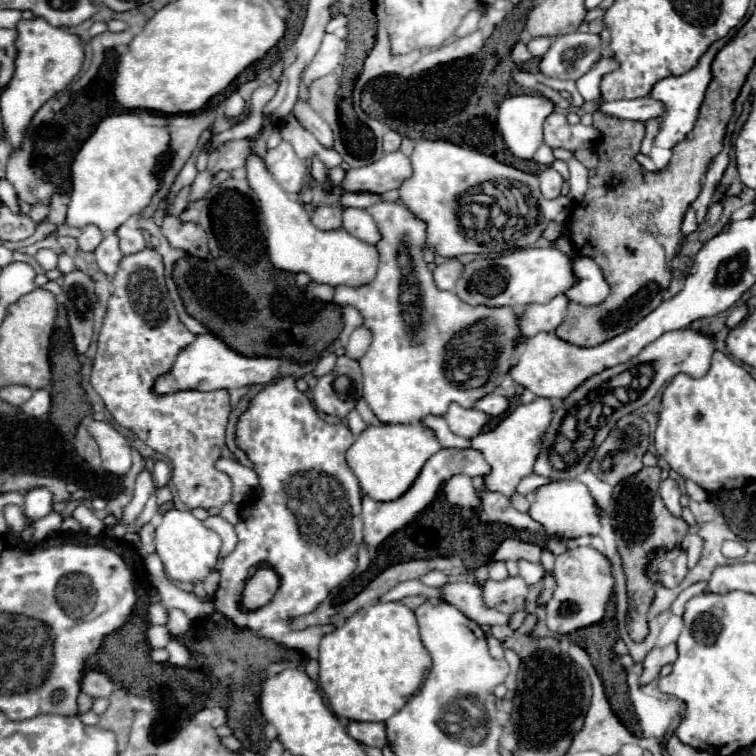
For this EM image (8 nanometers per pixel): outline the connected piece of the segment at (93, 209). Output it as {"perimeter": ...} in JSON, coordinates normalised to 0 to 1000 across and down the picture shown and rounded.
{"perimeter":[[[164,148],[138,156],[93,220],[95,254],[87,296],[98,302],[124,296],[138,307],[151,307],[172,286],[183,286],[212,246],[212,238],[201,233],[201,222],[209,206],[222,201],[222,188],[225,177],[217,167],[196,167],[180,151]]]}

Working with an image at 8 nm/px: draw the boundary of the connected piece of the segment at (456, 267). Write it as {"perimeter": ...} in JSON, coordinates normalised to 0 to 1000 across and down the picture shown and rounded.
{"perimeter":[[[590,344],[585,349],[579,349],[574,354],[574,373],[579,381],[585,384],[601,384],[601,376],[606,370],[606,365],[611,362],[614,349],[608,349],[606,344]]]}

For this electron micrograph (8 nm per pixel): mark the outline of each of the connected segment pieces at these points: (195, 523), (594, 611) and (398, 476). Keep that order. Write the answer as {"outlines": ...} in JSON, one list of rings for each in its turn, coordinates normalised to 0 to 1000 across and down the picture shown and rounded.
{"outlines":[[[[222,675],[214,683],[212,696],[206,698],[204,720],[214,741],[217,757],[225,767],[267,770],[286,751],[291,730],[291,709],[286,704],[278,704],[262,685],[251,680],[251,675]]],[[[765,720],[735,738],[733,746],[735,780],[722,799],[722,828],[735,839],[751,839],[765,831],[788,825],[799,815],[799,804],[807,794],[812,765],[807,759],[804,741],[778,720]]],[[[505,561],[505,563],[487,563],[471,585],[463,590],[458,601],[458,611],[468,630],[476,638],[479,653],[511,664],[524,661],[532,656],[545,638],[553,632],[561,611],[577,601],[585,590],[579,587],[579,579],[574,569],[550,561]]]]}

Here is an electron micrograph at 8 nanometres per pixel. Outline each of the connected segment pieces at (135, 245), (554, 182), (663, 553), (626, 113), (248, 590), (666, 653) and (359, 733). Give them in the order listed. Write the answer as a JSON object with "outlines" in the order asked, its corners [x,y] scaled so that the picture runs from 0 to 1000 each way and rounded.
{"outlines":[[[[159,299],[153,304],[156,310],[156,317],[159,317],[159,331],[164,336],[177,336],[177,333],[185,333],[193,328],[193,317],[188,312],[185,304],[180,302],[169,302],[169,299]]],[[[722,222],[720,228],[712,230],[712,238],[714,238],[714,254],[720,262],[730,265],[730,262],[738,262],[741,259],[741,251],[743,251],[743,233],[730,225],[730,222]]],[[[892,722],[889,728],[878,728],[878,725],[862,728],[857,733],[854,754],[876,775],[894,778],[910,757],[910,751],[907,751],[907,728],[902,722]]],[[[839,130],[839,132],[815,132],[815,135],[794,135],[791,146],[802,153],[812,153],[812,156],[823,156],[823,159],[860,159],[860,156],[870,156],[878,148],[878,140],[860,130]]],[[[347,749],[336,765],[328,767],[325,778],[323,778],[323,788],[320,788],[320,802],[325,807],[339,807],[347,804],[349,799],[354,799],[360,794],[360,788],[368,780],[368,762],[360,757],[360,751]]],[[[894,852],[884,854],[881,860],[862,860],[854,873],[852,873],[852,889],[847,892],[844,897],[844,905],[860,905],[870,892],[873,892],[873,884],[878,878],[889,878],[894,873],[897,862],[894,862]]],[[[463,955],[458,968],[468,979],[474,979],[476,984],[484,984],[484,987],[508,989],[513,984],[511,963],[508,963],[505,955]]]]}

